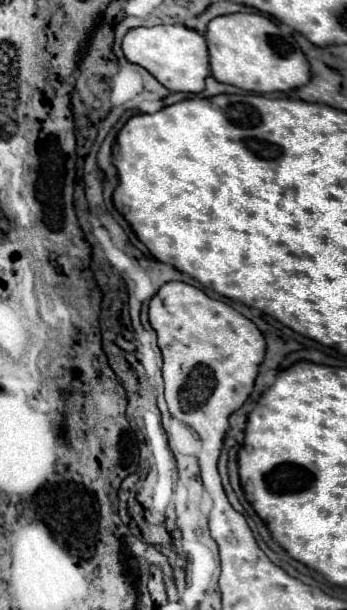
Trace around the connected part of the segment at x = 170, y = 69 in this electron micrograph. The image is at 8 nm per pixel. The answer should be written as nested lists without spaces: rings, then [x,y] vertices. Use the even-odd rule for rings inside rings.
[[[155,25],[129,29],[123,37],[121,49],[127,61],[145,67],[169,91],[201,93],[205,89],[205,77],[209,77],[207,43],[201,33],[185,25]]]

